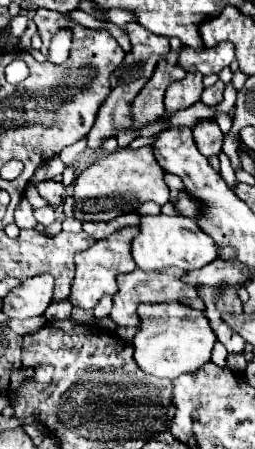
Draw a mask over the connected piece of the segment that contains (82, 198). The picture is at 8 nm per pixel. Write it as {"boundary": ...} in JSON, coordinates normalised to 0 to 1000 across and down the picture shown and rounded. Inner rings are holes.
{"boundary":[[[588,323],[549,332],[463,332],[447,341],[424,341],[392,350],[369,367],[329,376],[290,408],[290,465],[298,488],[314,492],[439,492],[463,479],[518,474],[541,457],[573,448],[612,448],[620,457],[643,457],[659,443],[667,421],[643,403],[643,376],[620,367],[620,359],[604,359]],[[502,457],[525,457],[525,465],[502,470]]]}

